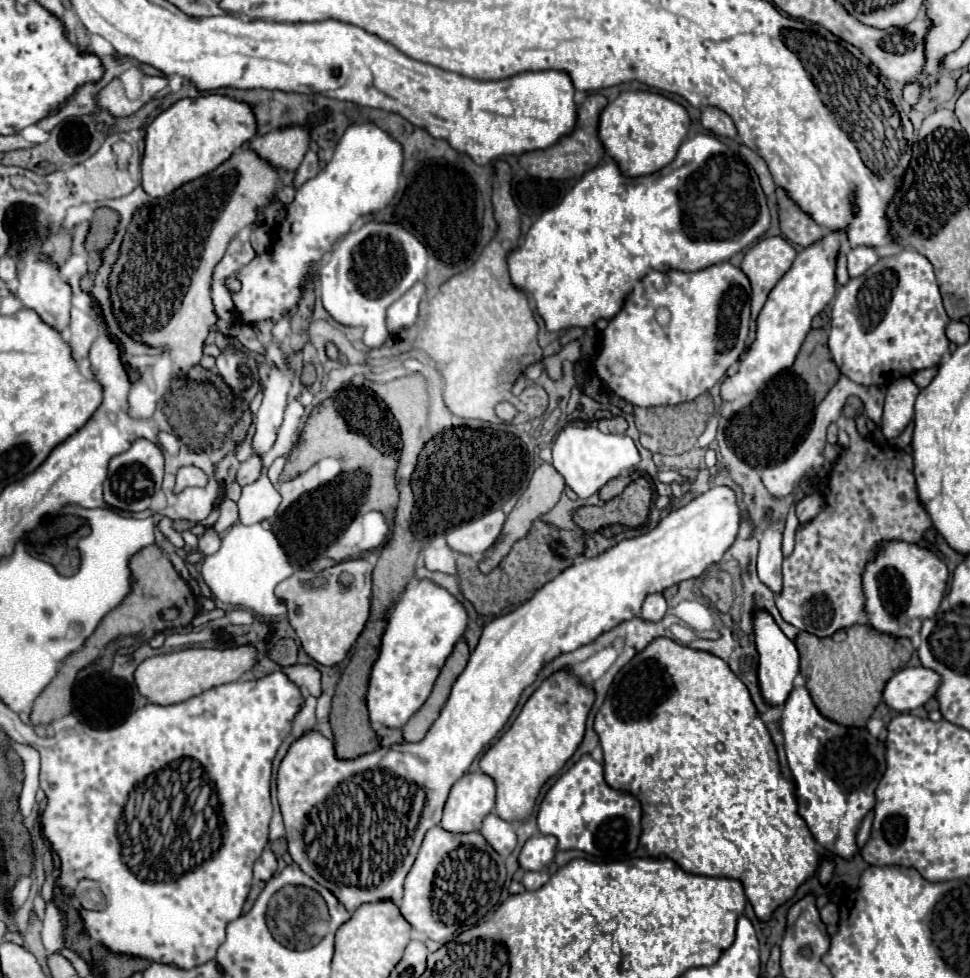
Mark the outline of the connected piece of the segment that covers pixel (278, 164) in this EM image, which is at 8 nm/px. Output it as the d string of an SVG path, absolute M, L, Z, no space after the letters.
M292 126L252 138L250 150L254 150L260 160L268 162L278 172L294 172L308 152L308 142L308 130Z

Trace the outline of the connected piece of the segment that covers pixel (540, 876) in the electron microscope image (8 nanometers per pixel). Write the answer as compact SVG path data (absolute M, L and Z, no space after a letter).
M538 870L538 872L526 872L522 878L522 884L526 890L538 890L542 884L546 884L550 878L550 874L546 870Z

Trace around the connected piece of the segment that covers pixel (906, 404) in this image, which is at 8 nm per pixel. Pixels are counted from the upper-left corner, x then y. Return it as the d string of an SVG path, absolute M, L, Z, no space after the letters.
M900 378L888 386L882 416L882 434L886 440L892 440L904 432L914 416L914 402L918 392L918 386L910 378Z

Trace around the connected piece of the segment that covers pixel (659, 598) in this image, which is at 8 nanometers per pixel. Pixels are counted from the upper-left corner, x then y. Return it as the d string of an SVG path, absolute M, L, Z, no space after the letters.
M658 592L658 594L650 594L646 600L644 600L644 606L642 606L642 618L644 620L662 620L664 614L668 610L668 602L666 598Z

